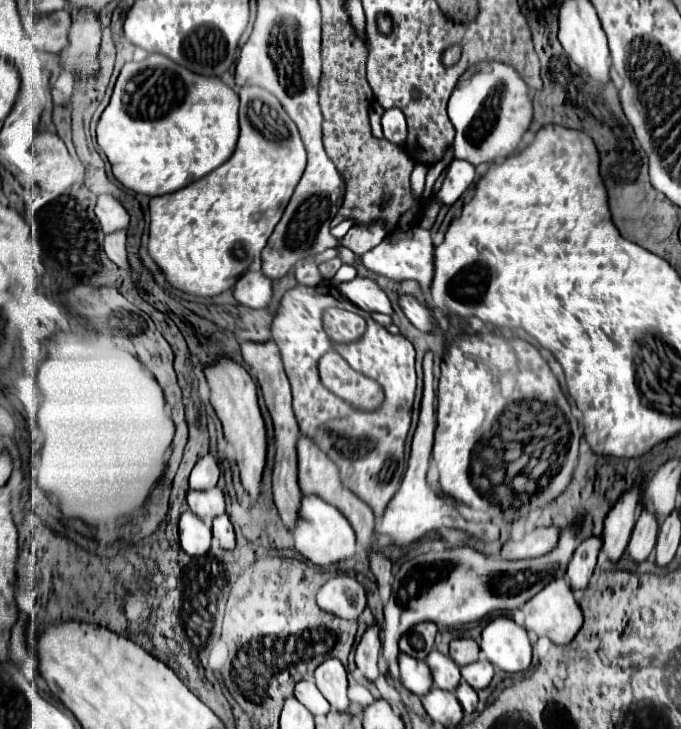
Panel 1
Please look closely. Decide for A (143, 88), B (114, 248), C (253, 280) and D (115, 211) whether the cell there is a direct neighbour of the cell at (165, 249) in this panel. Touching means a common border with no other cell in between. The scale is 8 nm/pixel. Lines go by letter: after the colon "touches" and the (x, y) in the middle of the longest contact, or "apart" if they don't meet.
A: touches (201, 176)
B: apart
C: touches (244, 273)
D: apart

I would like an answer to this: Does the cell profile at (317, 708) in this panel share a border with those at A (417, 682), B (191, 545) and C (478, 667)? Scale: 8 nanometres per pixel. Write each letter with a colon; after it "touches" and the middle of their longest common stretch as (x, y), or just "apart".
A: apart
B: apart
C: apart

